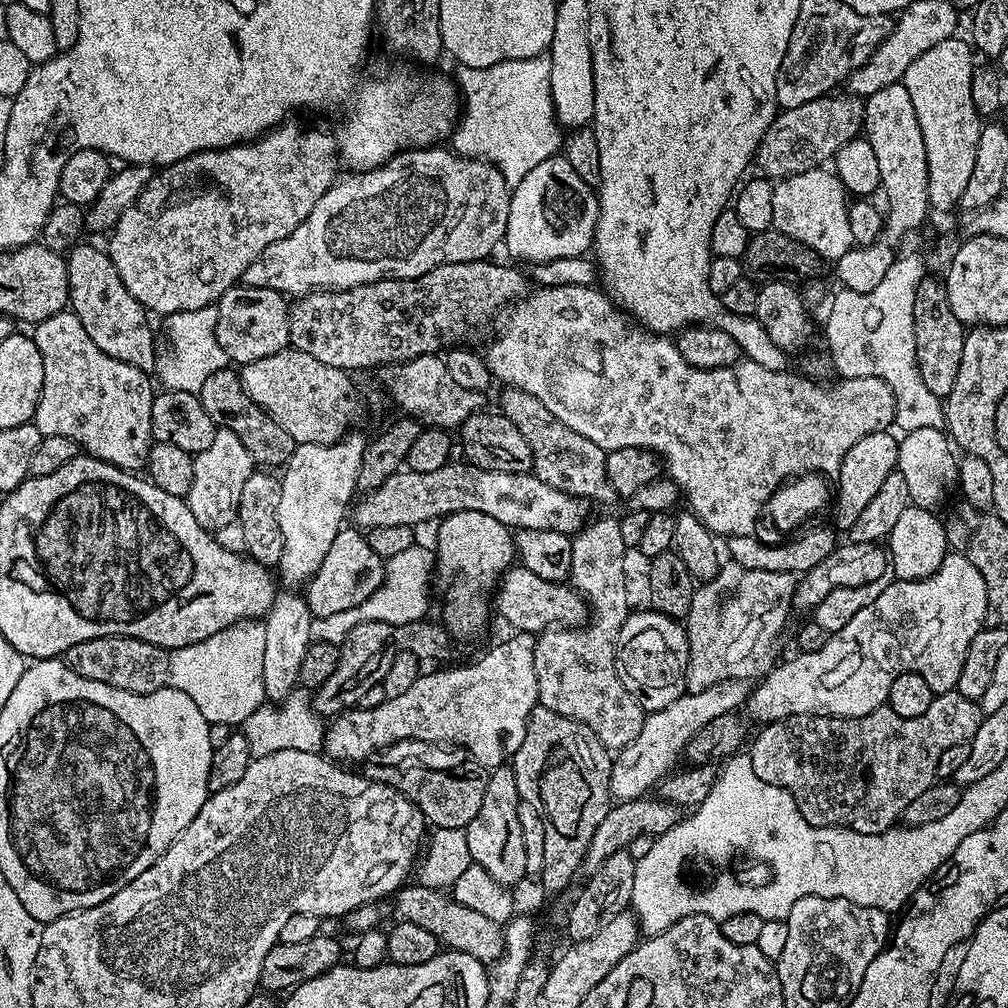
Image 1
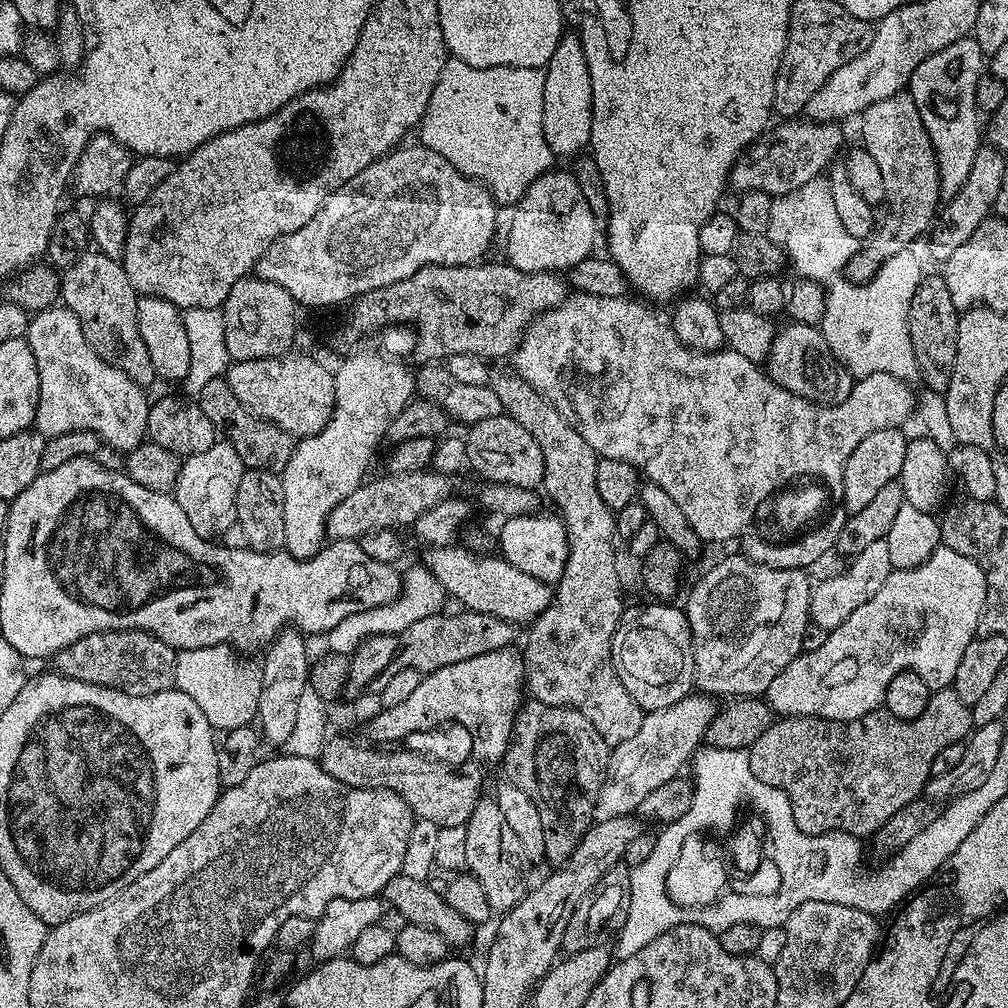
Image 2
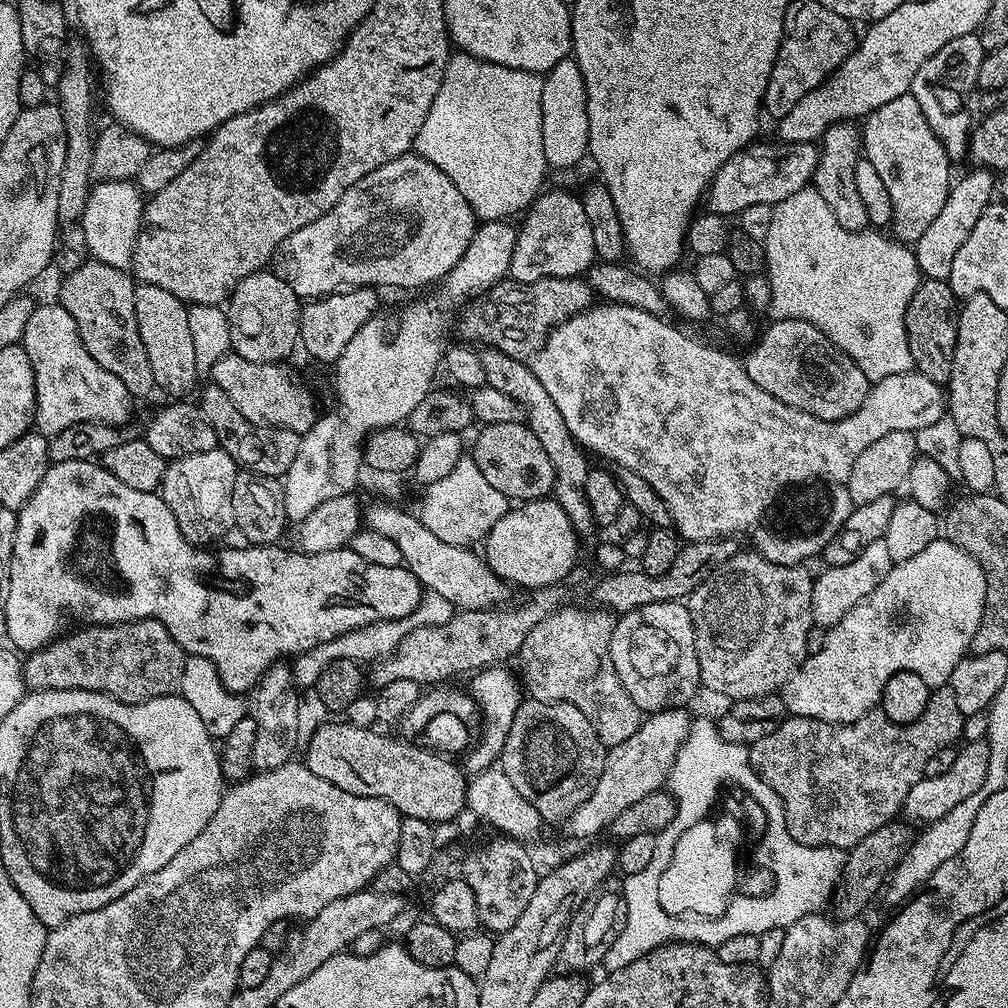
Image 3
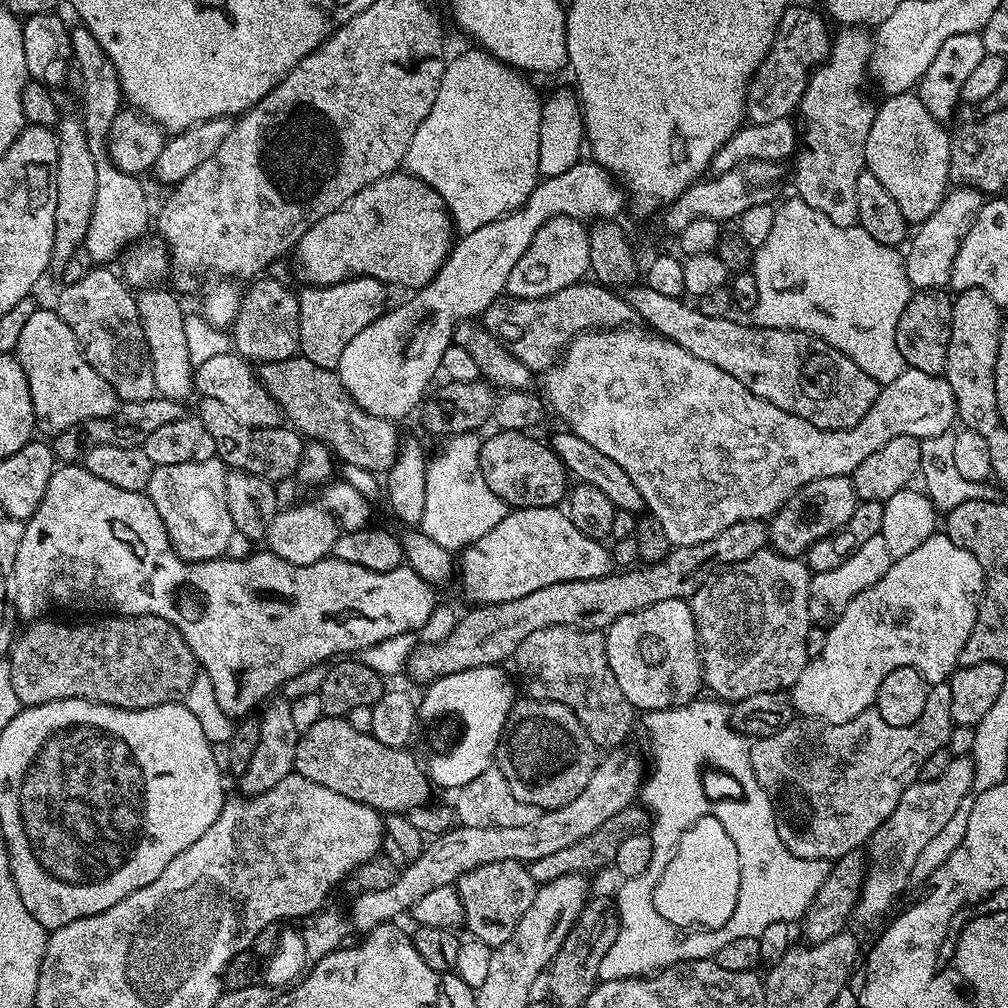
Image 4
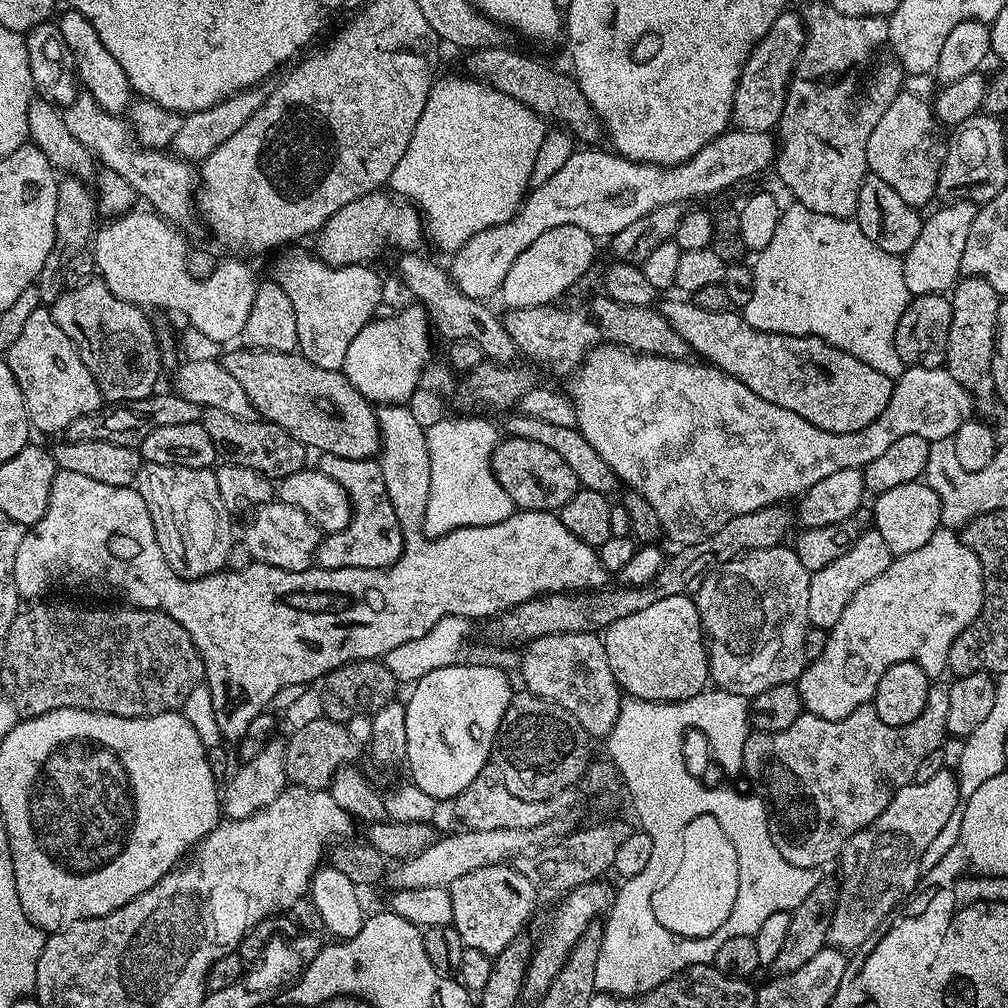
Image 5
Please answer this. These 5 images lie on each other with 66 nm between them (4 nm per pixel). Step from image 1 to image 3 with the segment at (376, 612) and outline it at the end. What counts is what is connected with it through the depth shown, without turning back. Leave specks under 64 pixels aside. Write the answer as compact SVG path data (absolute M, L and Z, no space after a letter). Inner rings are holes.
M425 591L421 595L420 605L406 618L383 620L377 624L362 626L358 630L343 632L338 638L334 638L330 642L322 642L322 646L314 646L314 650L301 652L290 664L296 687L300 690L315 689L318 678L322 678L322 670L326 670L326 666L330 666L330 662L338 662L339 660L354 660L357 662L368 660L367 662L375 662L382 656L389 656L398 646L398 642L402 642L402 638L407 636L413 628L450 622L453 614L452 604L446 602L446 598L442 598L442 594Z

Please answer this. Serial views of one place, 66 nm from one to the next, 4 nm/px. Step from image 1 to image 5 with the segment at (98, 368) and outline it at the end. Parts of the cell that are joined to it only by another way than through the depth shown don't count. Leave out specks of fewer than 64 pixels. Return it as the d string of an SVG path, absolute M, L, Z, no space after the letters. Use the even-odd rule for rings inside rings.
M42 306L30 314L22 335L8 348L6 359L22 390L29 425L35 431L37 428L40 432L60 434L74 418L101 411L102 397L94 374L86 370L86 362L82 362L74 342L62 334L62 326L54 322L47 307Z

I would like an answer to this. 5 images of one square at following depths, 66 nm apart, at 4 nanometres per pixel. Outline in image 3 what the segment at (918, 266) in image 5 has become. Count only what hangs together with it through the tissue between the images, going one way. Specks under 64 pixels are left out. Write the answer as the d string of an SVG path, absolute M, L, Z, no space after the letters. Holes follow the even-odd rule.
M979 166L971 169L960 181L958 179L951 185L946 202L938 213L938 218L930 223L923 231L922 236L914 243L916 265L920 267L920 275L925 280L946 280L950 278L950 266L954 263L954 254L970 238L970 230L982 218L982 210L993 203L994 193L998 188L998 176L995 171Z

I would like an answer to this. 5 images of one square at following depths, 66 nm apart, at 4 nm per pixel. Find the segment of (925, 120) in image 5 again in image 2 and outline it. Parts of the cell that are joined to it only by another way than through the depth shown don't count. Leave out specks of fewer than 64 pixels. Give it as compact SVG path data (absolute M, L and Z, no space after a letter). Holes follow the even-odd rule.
M905 90L891 95L890 98L884 98L880 102L874 102L874 105L861 113L860 122L862 122L861 143L867 152L873 155L873 159L877 161L877 165L881 169L884 204L888 206L888 212L882 216L881 222L865 241L861 251L853 255L850 262L847 263L844 276L853 284L868 283L876 276L886 260L907 251L914 240L925 231L926 234L935 221L942 198L933 144L930 142L929 134L926 133L926 128L922 126L921 115L918 114L918 108L915 106L910 92Z

